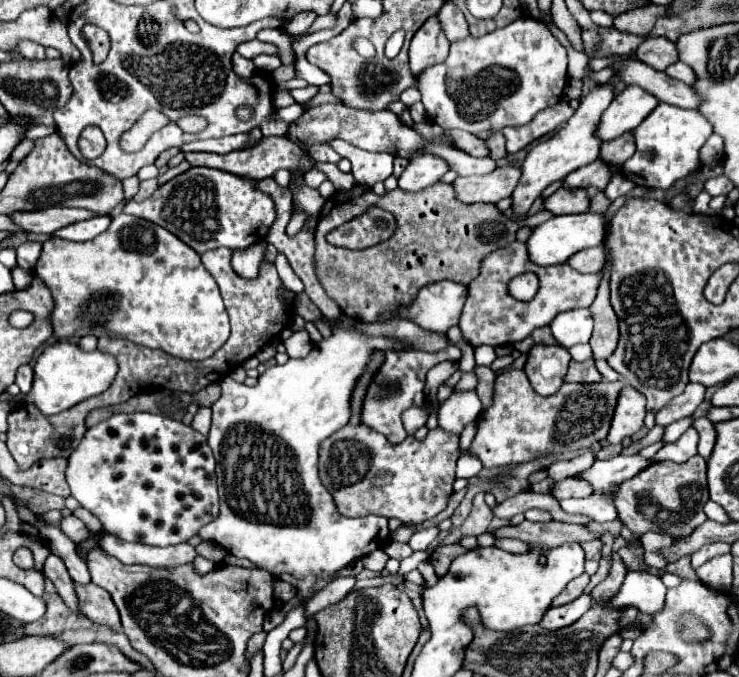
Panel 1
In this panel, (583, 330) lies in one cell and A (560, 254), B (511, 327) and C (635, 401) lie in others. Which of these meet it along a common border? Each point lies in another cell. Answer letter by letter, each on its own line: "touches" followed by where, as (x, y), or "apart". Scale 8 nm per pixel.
A: apart
B: touches (567, 311)
C: apart

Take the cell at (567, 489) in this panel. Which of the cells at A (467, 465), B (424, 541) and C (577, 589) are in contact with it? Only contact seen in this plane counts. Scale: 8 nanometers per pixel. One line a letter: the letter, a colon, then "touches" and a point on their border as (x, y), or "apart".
A: apart
B: apart
C: apart

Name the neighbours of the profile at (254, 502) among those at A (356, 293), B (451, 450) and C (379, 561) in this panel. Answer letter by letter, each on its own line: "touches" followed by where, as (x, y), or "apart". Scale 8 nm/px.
A: touches (350, 318)
B: touches (328, 489)
C: touches (372, 552)

